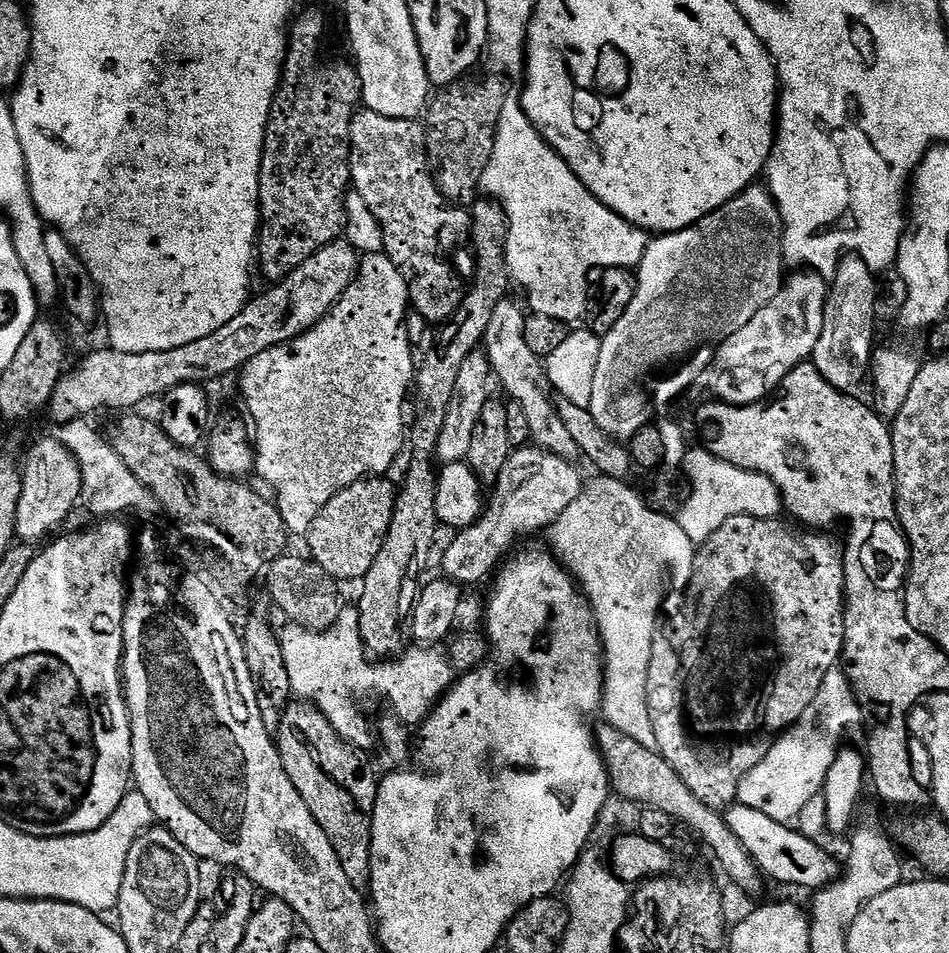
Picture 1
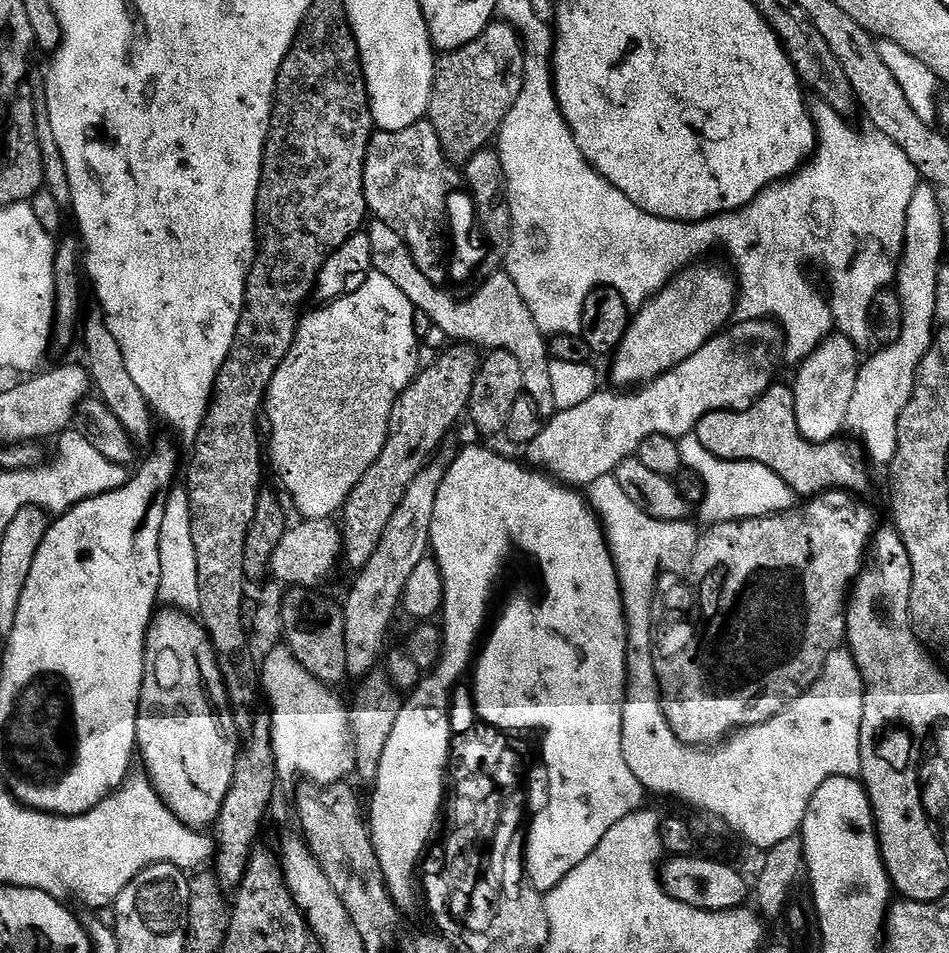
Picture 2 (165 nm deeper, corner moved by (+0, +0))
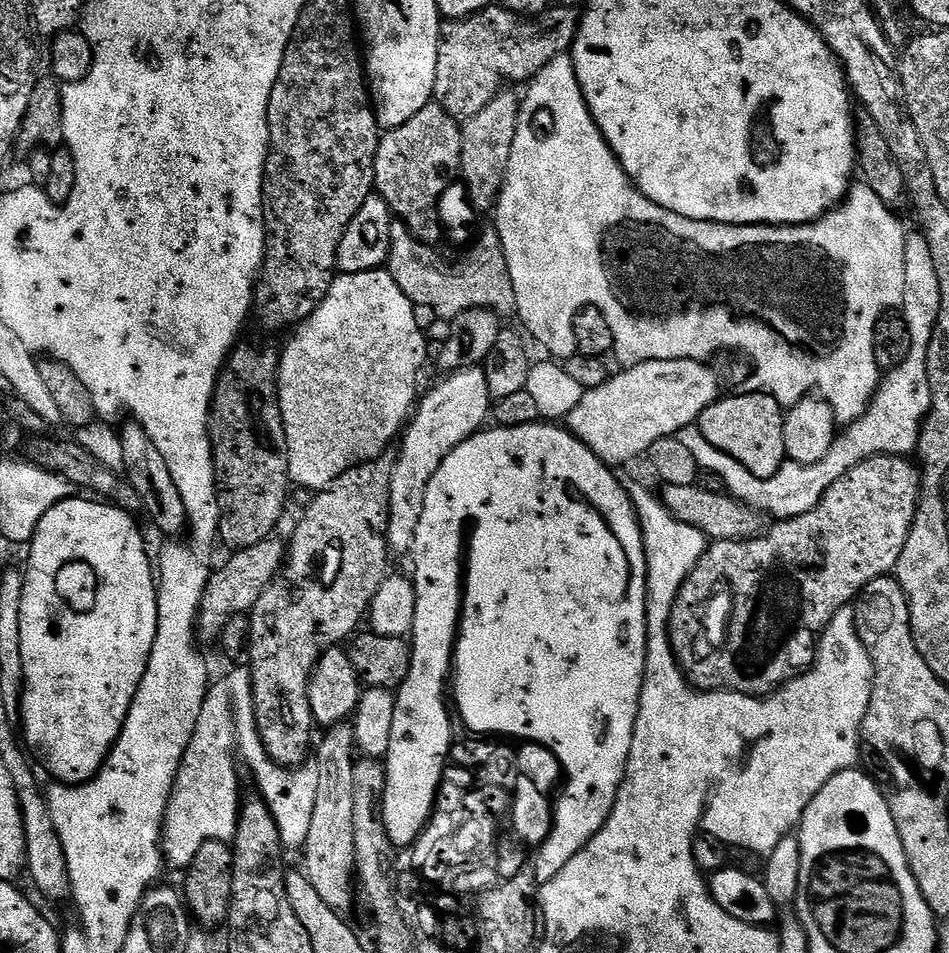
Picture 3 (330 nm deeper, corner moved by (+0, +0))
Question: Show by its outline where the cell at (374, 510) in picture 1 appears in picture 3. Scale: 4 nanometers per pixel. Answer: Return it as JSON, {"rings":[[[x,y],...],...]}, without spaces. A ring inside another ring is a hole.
{"rings":[[[269,538],[258,542],[258,546],[241,548],[233,551],[232,556],[220,569],[213,571],[208,578],[208,585],[202,594],[200,612],[196,616],[196,631],[199,639],[219,641],[229,616],[251,613],[252,608],[262,598],[262,594],[270,586],[284,566],[286,559],[285,541]]]}

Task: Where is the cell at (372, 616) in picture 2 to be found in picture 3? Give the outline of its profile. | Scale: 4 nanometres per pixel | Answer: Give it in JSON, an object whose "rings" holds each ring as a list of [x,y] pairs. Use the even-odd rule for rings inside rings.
{"rings":[[[351,723],[335,724],[323,733],[324,741],[314,748],[314,763],[318,770],[318,795],[314,797],[314,815],[310,817],[310,834],[302,849],[304,877],[314,886],[322,902],[340,916],[347,917],[352,908],[354,892],[354,751],[356,739]]]}

